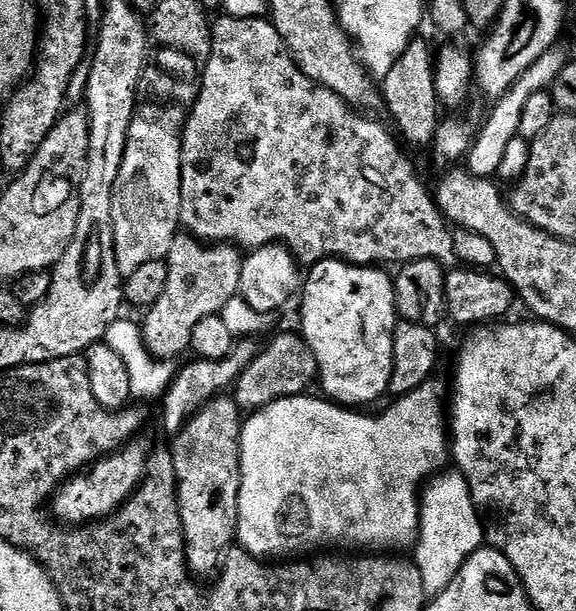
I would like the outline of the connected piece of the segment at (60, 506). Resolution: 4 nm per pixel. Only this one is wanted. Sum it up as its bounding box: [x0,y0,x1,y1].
[52,441,146,525]

